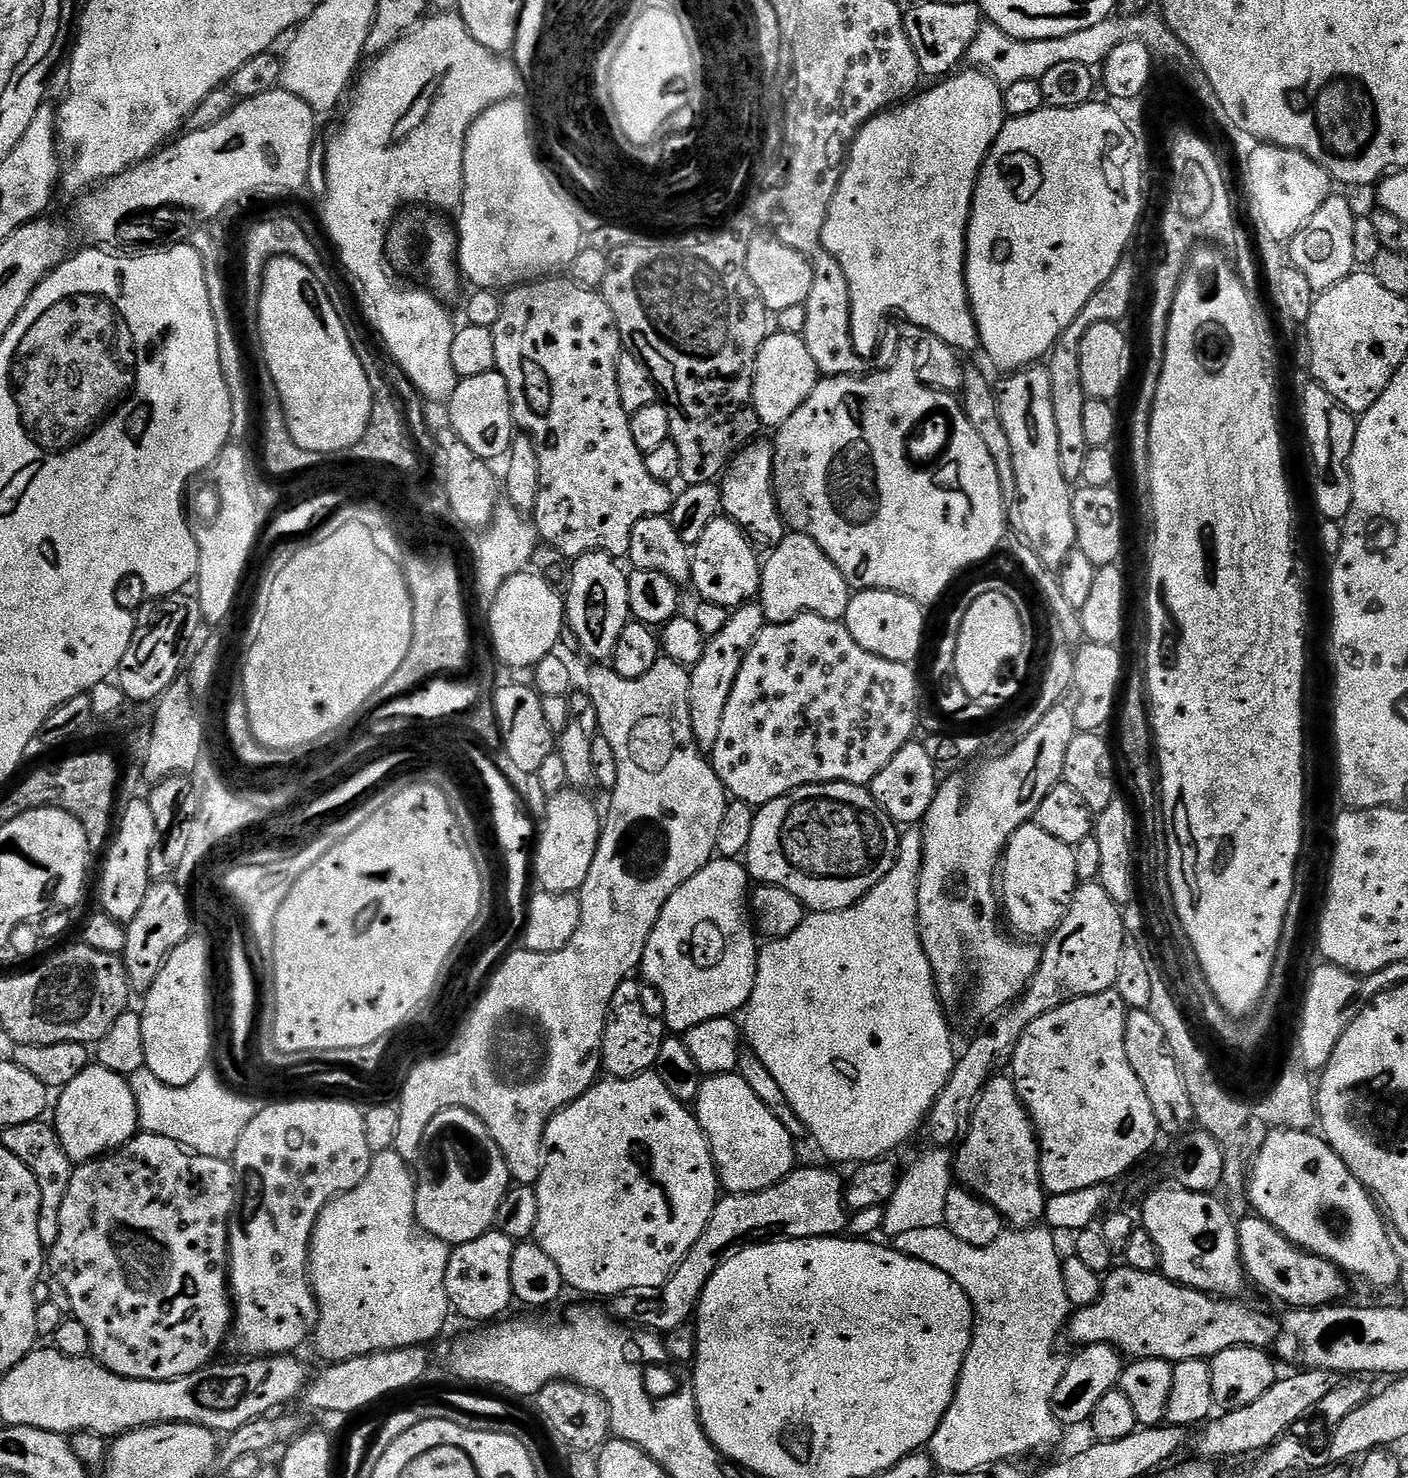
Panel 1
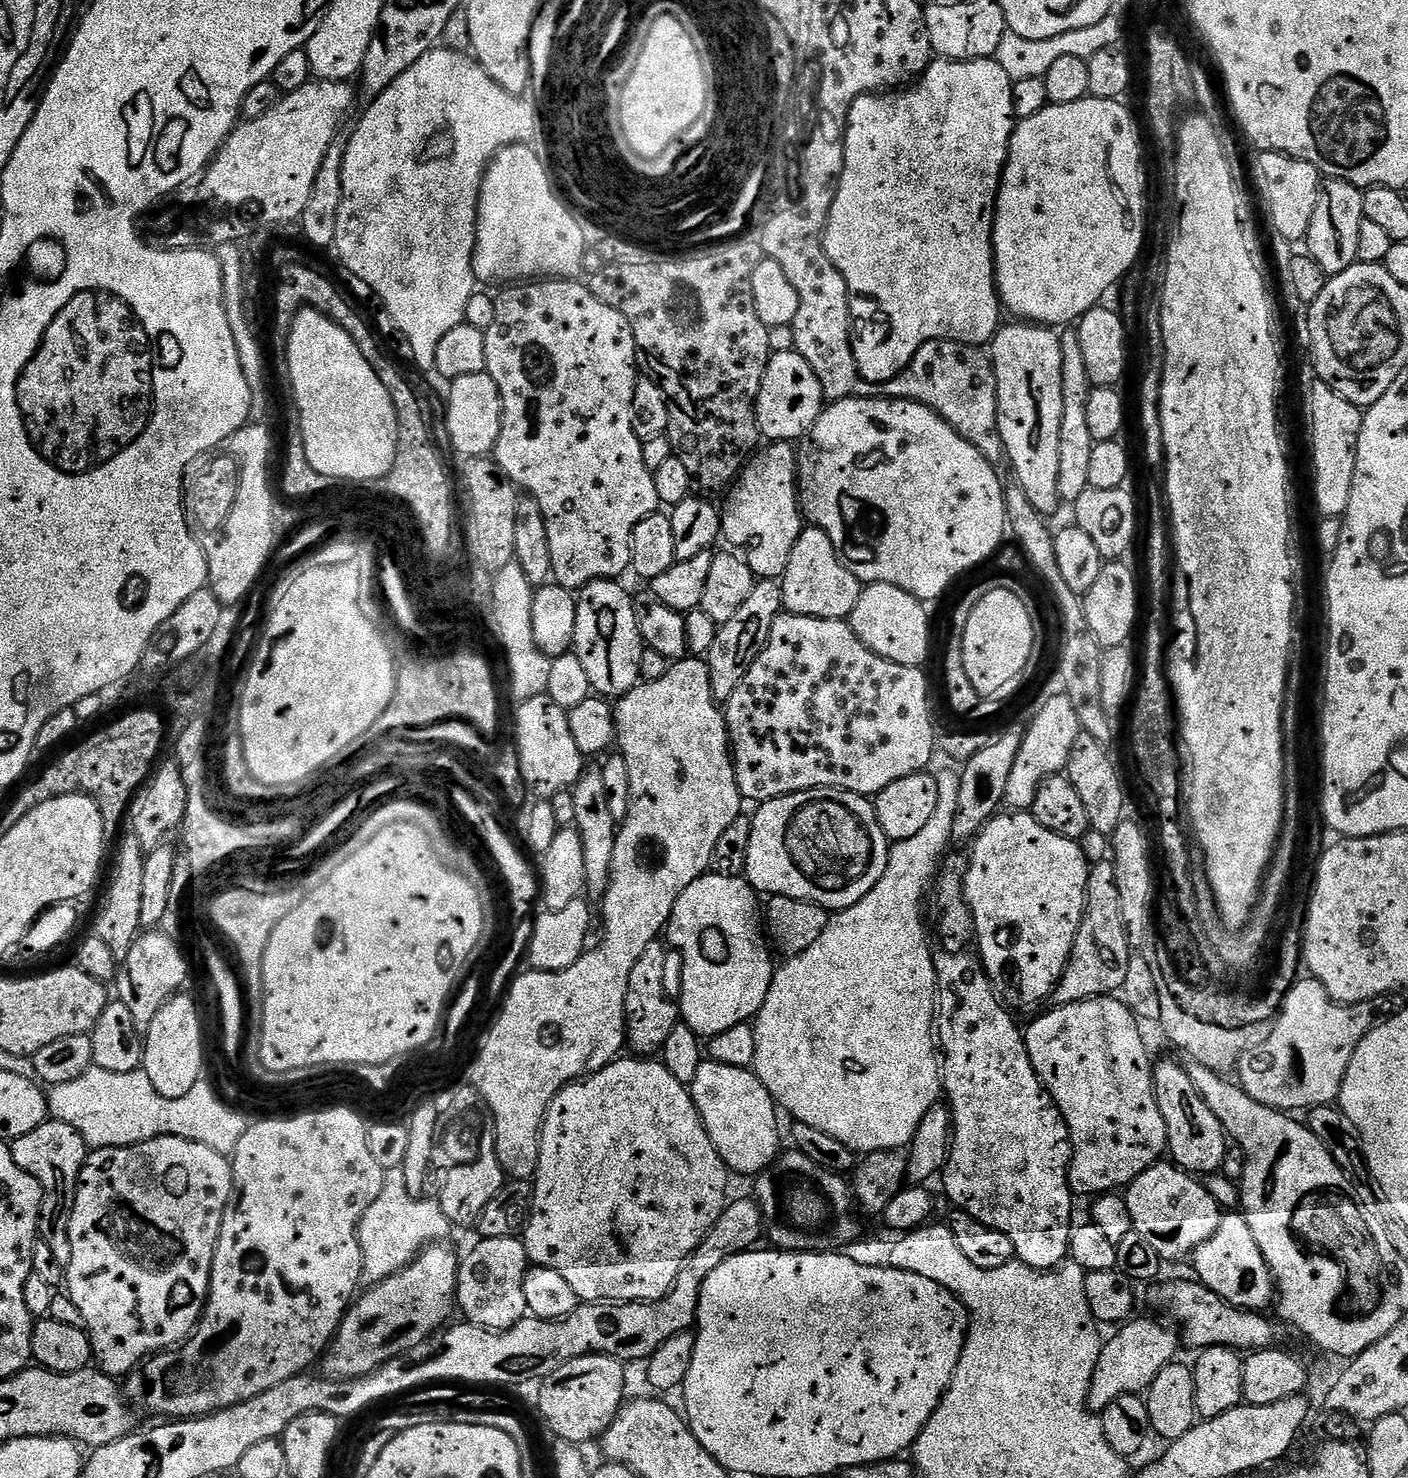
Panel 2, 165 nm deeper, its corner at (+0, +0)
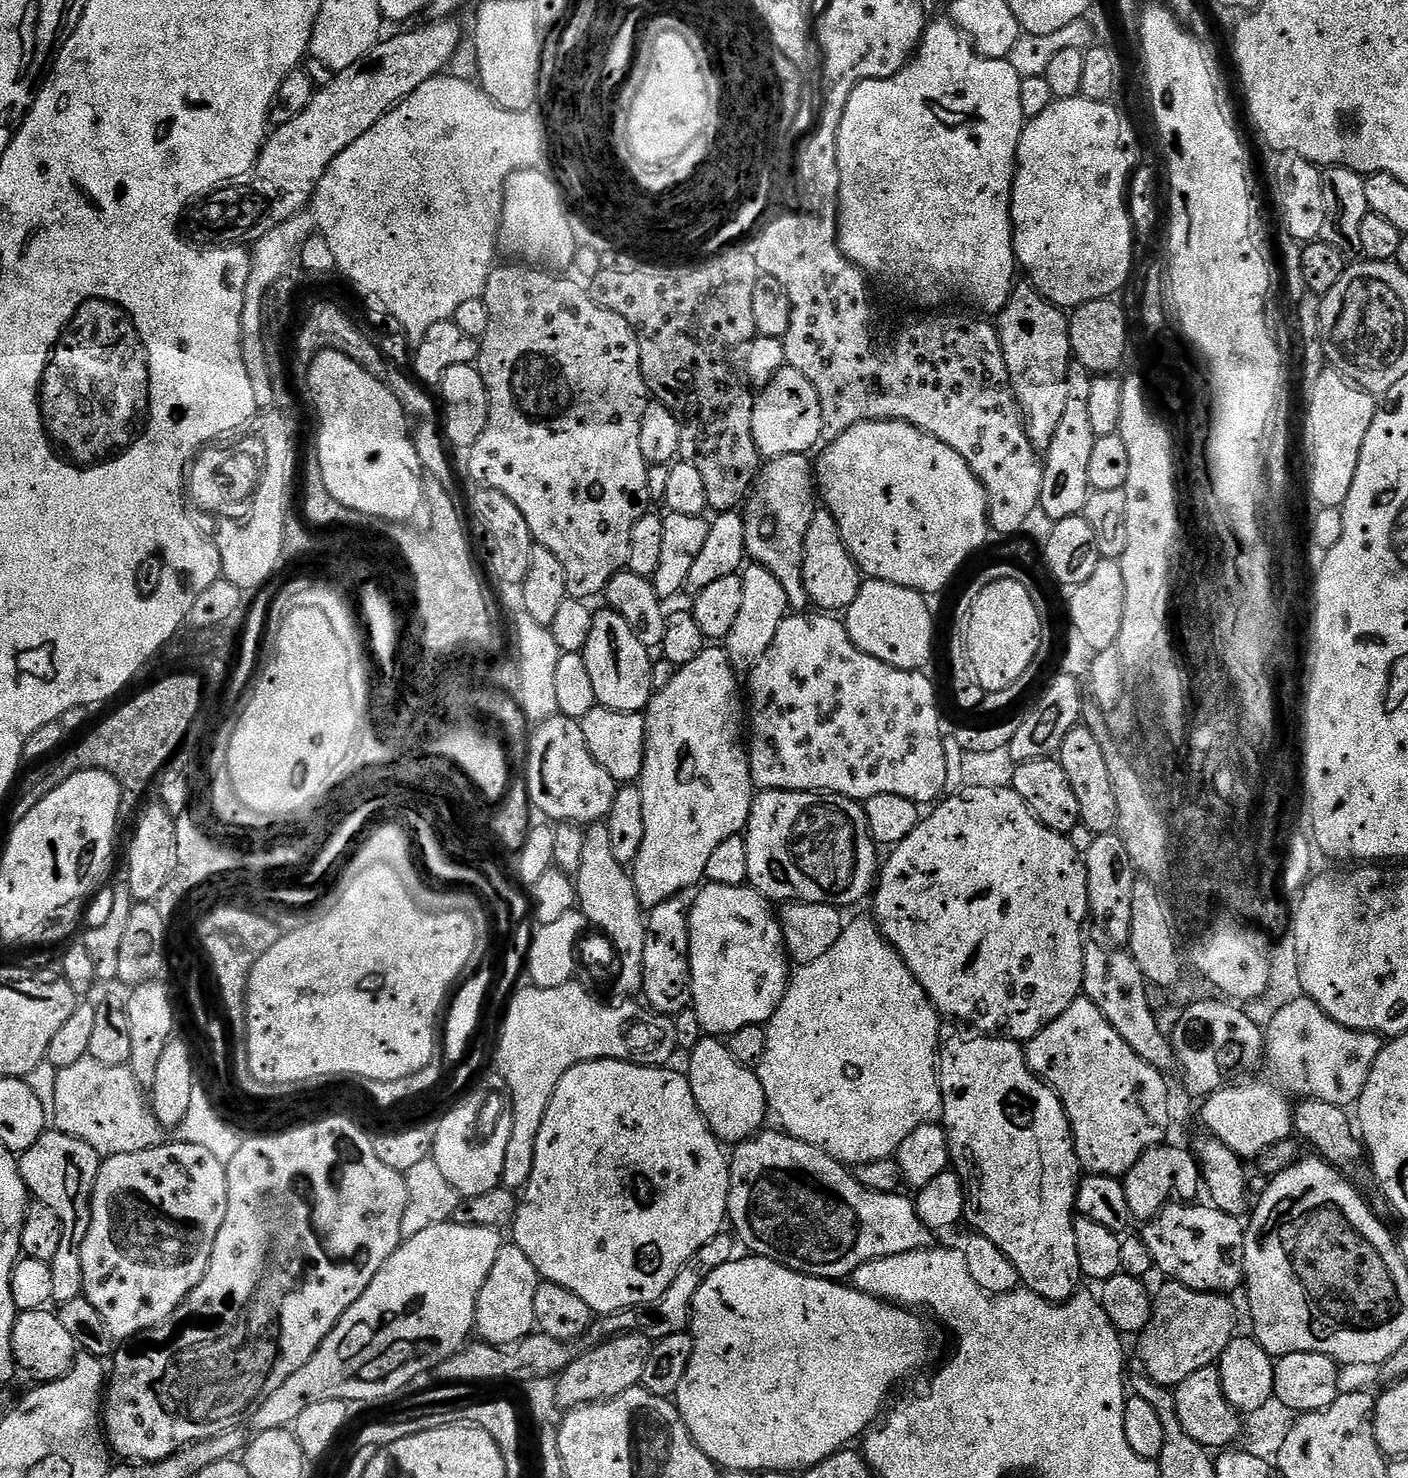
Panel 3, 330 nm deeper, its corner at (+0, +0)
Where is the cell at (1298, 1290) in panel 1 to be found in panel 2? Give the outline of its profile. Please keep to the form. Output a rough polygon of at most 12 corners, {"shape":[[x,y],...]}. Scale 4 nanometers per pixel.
{"shape":[[1239,1211],[1196,1248],[1194,1276],[1230,1306],[1278,1295]]}

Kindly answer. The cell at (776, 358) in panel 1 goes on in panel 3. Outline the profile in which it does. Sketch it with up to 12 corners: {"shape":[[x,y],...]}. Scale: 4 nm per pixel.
{"shape":[[787,366],[752,408],[761,457],[811,453],[824,423],[818,390]]}

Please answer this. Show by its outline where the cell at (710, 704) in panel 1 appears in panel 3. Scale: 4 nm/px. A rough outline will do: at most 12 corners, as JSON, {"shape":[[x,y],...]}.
{"shape":[[762,565],[739,573],[742,607],[726,641],[747,673],[789,615],[782,582]]}

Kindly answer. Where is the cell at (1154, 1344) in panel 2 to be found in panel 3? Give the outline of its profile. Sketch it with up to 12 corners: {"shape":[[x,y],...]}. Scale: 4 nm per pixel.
{"shape":[[1155,1289],[1143,1375],[1172,1390],[1238,1332],[1227,1295]]}

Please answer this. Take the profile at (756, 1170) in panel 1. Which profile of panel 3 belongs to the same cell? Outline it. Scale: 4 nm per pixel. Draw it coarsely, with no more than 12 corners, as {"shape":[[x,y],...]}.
{"shape":[[720,1038],[687,1056],[717,1140],[750,1140],[770,1116],[759,1075]]}

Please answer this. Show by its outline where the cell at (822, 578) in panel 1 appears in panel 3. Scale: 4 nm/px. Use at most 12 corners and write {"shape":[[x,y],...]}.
{"shape":[[826,510],[806,530],[802,578],[817,609],[840,614],[862,573]]}

